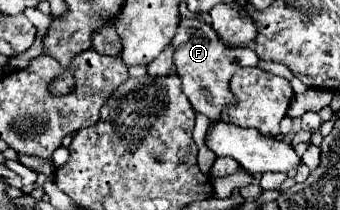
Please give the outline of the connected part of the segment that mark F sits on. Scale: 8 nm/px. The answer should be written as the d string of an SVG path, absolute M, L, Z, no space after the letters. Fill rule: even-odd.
M181 19L179 27L177 27L177 35L171 41L175 45L175 67L177 67L177 75L183 81L183 93L187 95L189 103L193 105L193 109L197 113L203 113L209 121L221 121L221 113L223 109L227 109L227 105L231 105L231 101L235 101L235 97L231 97L231 89L229 89L229 79L231 75L237 71L237 67L243 65L257 65L257 55L251 53L251 49L247 47L239 47L239 53L229 49L227 45L223 45L217 37L217 33L203 21L199 19ZM203 89L207 89L211 93L211 97L203 97Z

